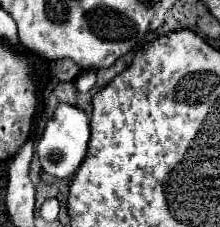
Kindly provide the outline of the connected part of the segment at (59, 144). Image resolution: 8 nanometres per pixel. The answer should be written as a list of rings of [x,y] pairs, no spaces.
[[[59,104],[53,118],[47,122],[45,132],[37,144],[41,170],[53,178],[69,178],[81,166],[89,142],[89,122],[83,110],[69,104]]]

